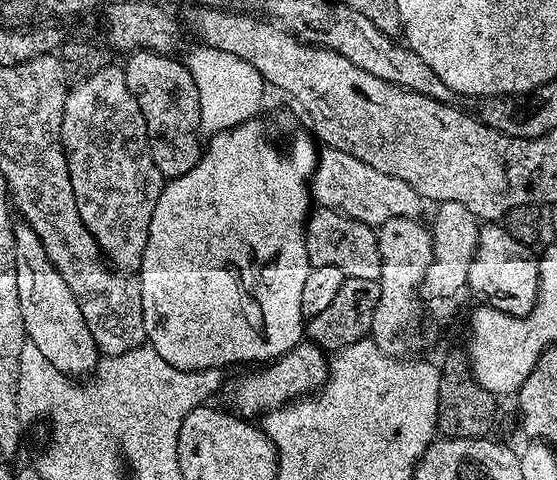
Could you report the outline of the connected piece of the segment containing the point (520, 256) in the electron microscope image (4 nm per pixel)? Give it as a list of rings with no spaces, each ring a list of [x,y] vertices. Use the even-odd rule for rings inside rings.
[[[486,221],[479,226],[476,249],[472,257],[472,265],[468,265],[469,294],[478,298],[479,304],[500,309],[509,315],[527,315],[536,305],[540,273],[538,259],[527,244],[516,241],[505,226],[494,221]]]

